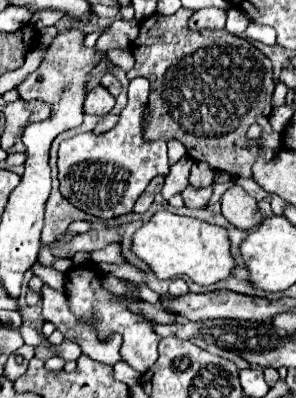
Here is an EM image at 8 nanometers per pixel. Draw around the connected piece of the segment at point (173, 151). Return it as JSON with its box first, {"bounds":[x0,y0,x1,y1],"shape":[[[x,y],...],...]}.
{"bounds":[168,140,186,164],"shape":[[[170,140],[168,142],[168,156],[170,156],[170,164],[176,164],[180,158],[186,156],[186,148],[180,142]]]}

